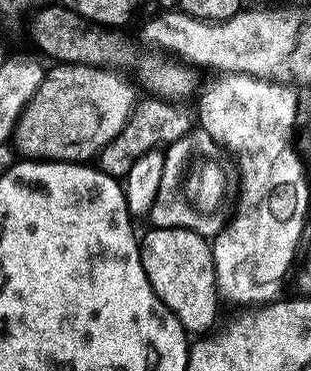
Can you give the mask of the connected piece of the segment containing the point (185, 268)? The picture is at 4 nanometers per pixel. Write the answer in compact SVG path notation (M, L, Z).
M155 226L139 243L145 276L158 298L177 316L191 336L203 336L219 314L221 295L215 283L215 252L212 243L181 228Z

